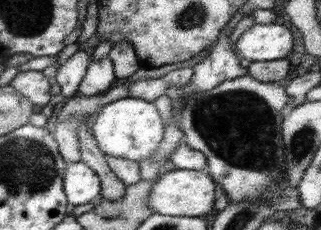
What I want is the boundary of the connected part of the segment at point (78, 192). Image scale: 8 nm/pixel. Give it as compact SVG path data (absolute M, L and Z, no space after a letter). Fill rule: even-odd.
M82 160L68 162L63 177L63 188L68 203L76 207L99 199L101 181L95 171Z

